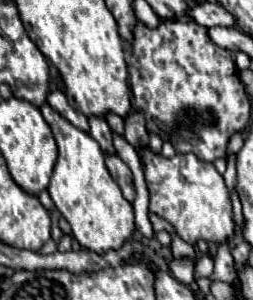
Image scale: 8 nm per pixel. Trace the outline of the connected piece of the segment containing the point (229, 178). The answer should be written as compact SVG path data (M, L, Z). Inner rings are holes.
M229 154L225 160L227 160L227 170L223 174L223 180L227 188L233 190L235 188L235 154Z

